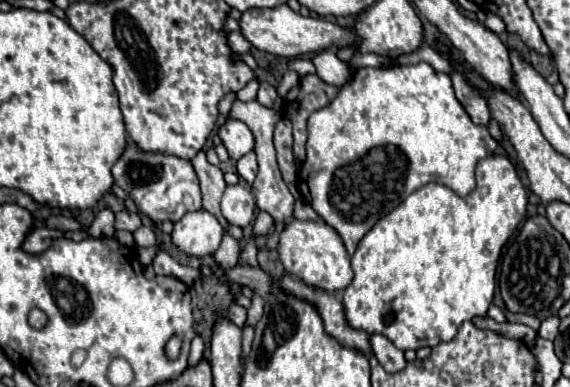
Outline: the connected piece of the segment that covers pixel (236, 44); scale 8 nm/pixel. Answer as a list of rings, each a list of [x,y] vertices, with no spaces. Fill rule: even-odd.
[[[228,32],[226,42],[234,52],[250,52],[250,42],[240,34],[240,32]]]

